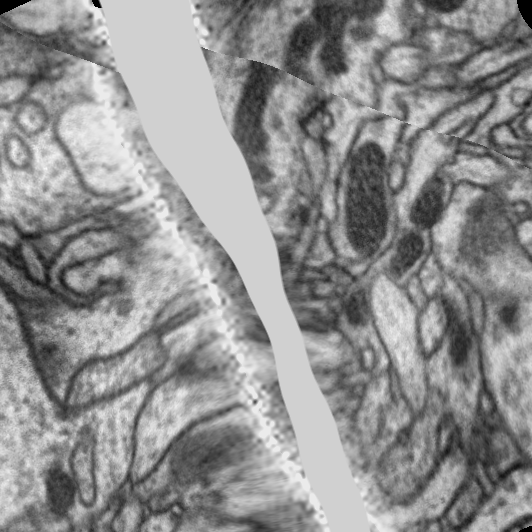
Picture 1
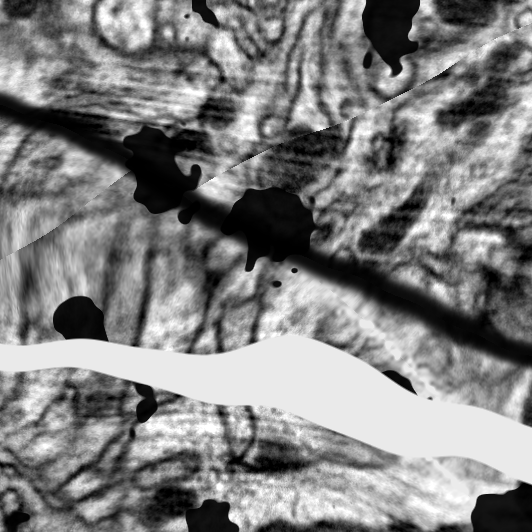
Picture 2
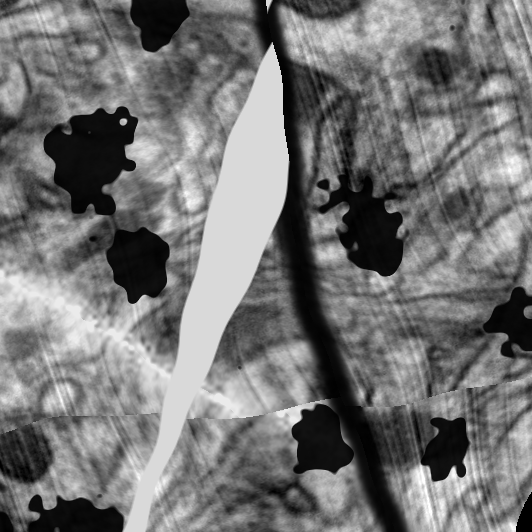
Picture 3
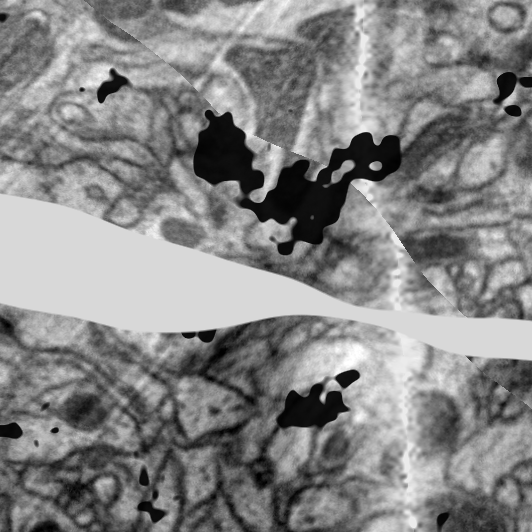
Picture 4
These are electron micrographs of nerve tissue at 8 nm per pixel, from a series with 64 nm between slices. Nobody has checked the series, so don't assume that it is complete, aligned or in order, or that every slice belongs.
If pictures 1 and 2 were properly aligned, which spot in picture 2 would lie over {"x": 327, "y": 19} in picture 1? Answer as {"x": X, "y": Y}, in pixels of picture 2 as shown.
{"x": 492, "y": 101}

